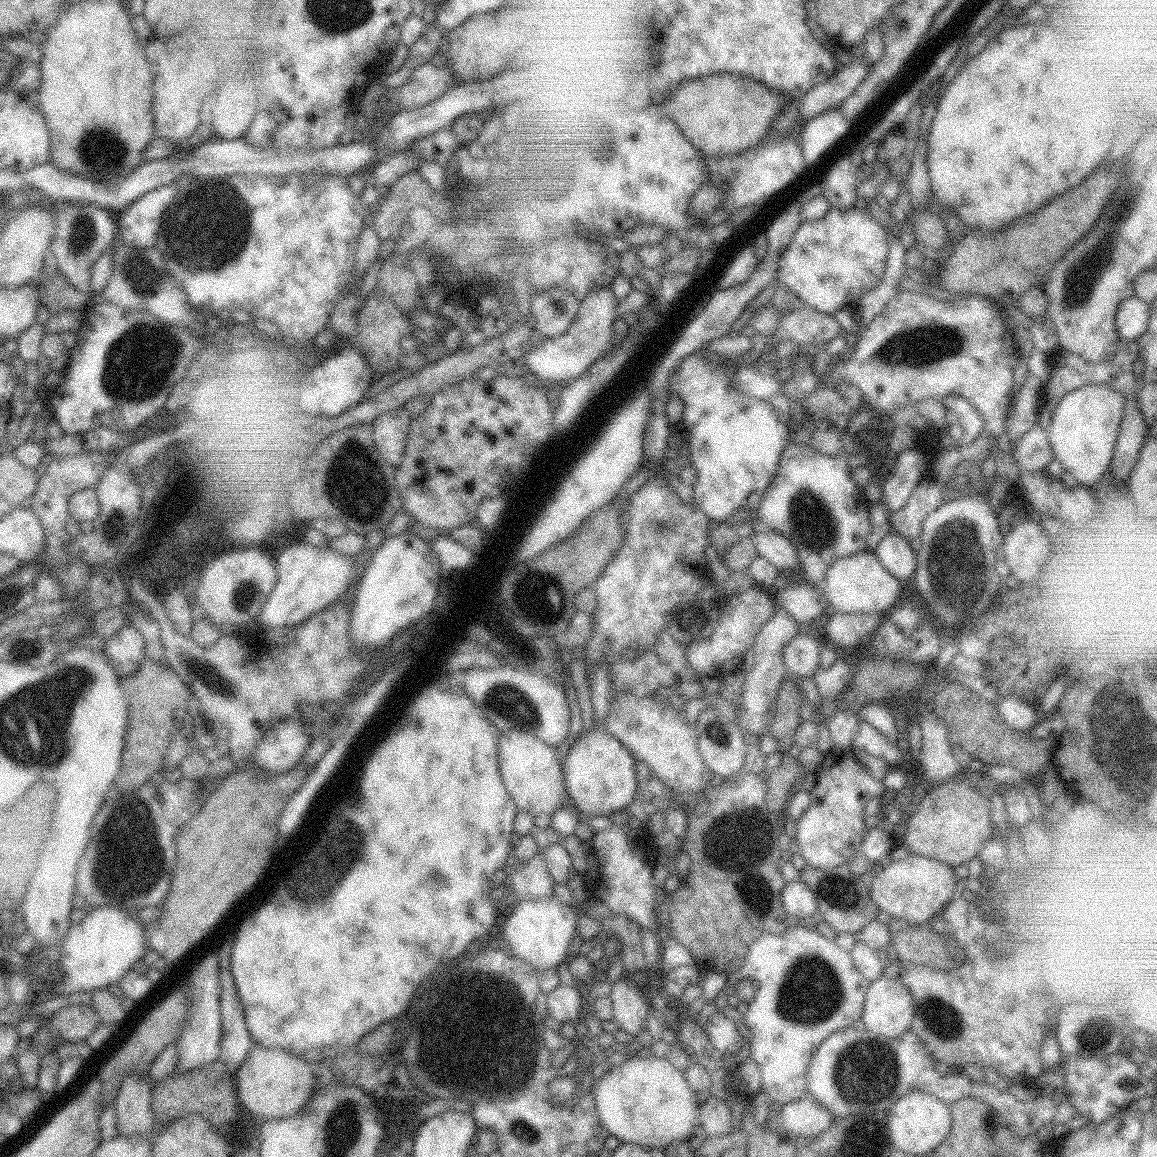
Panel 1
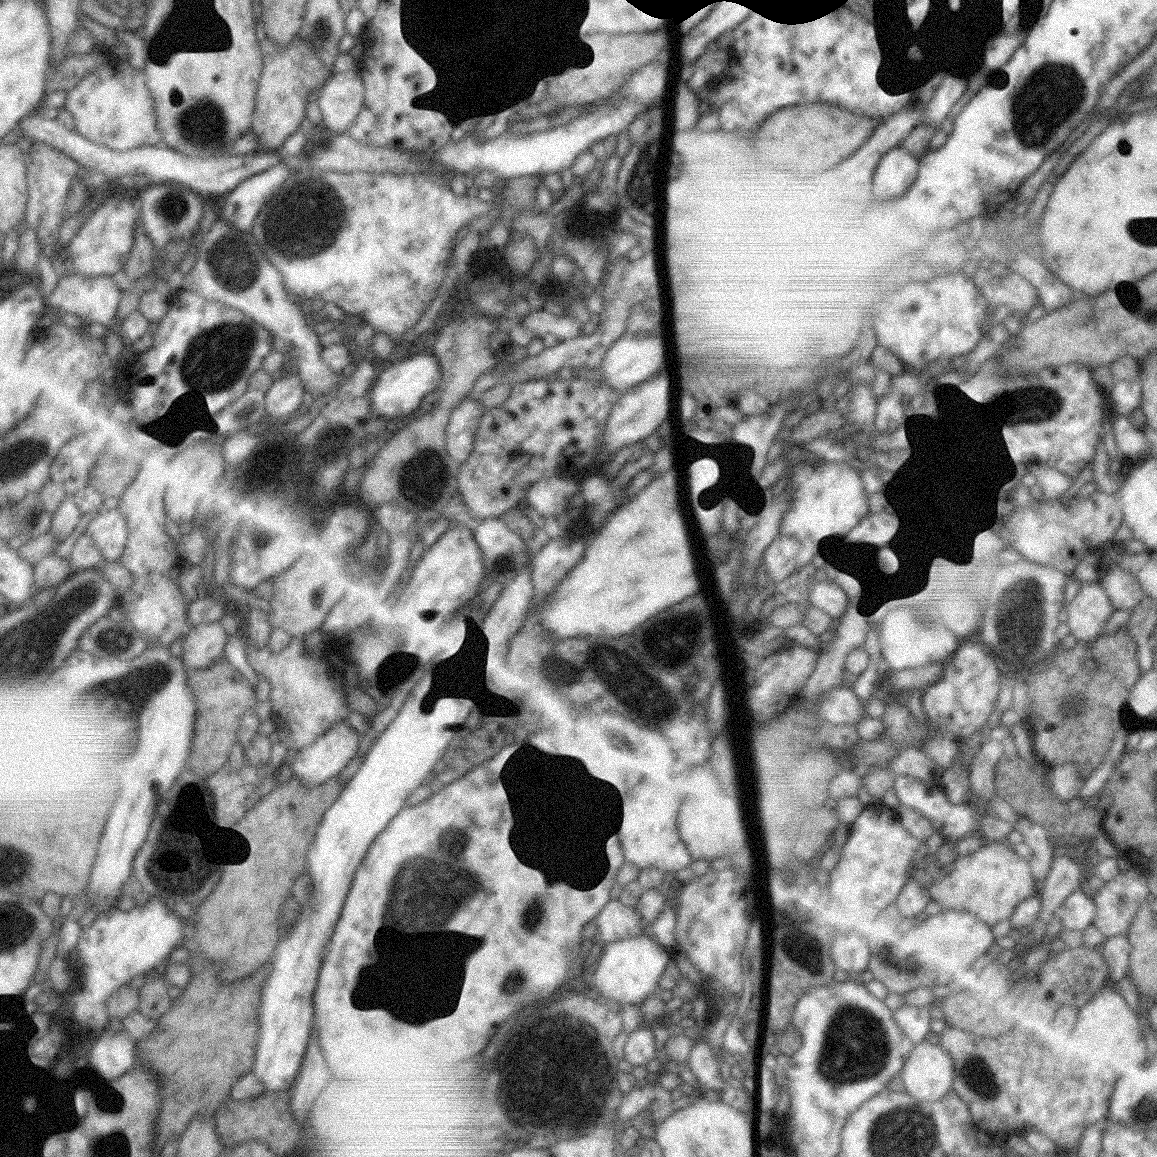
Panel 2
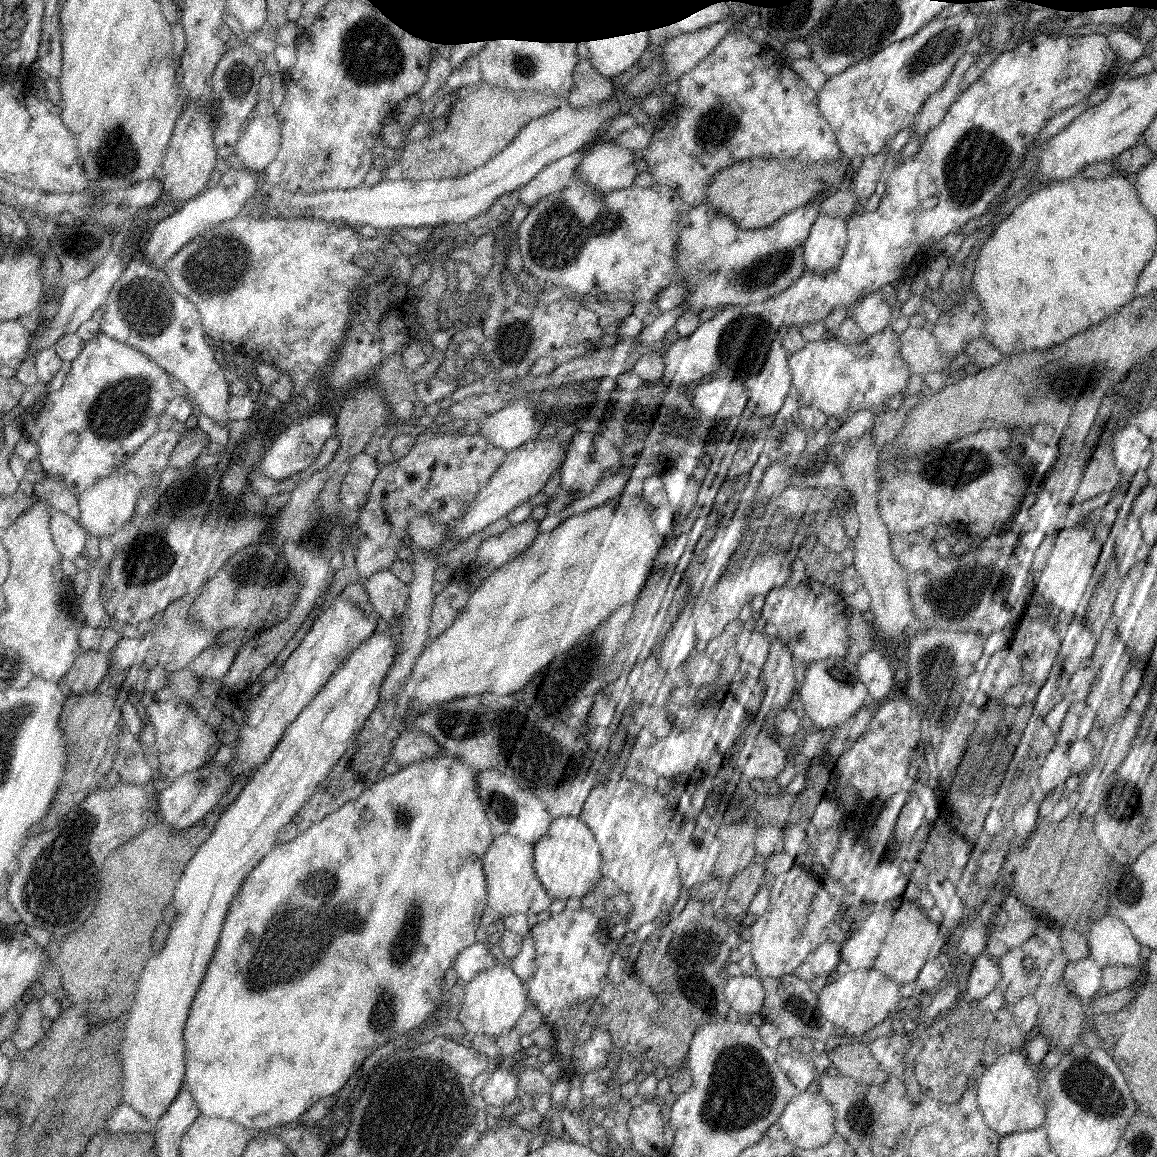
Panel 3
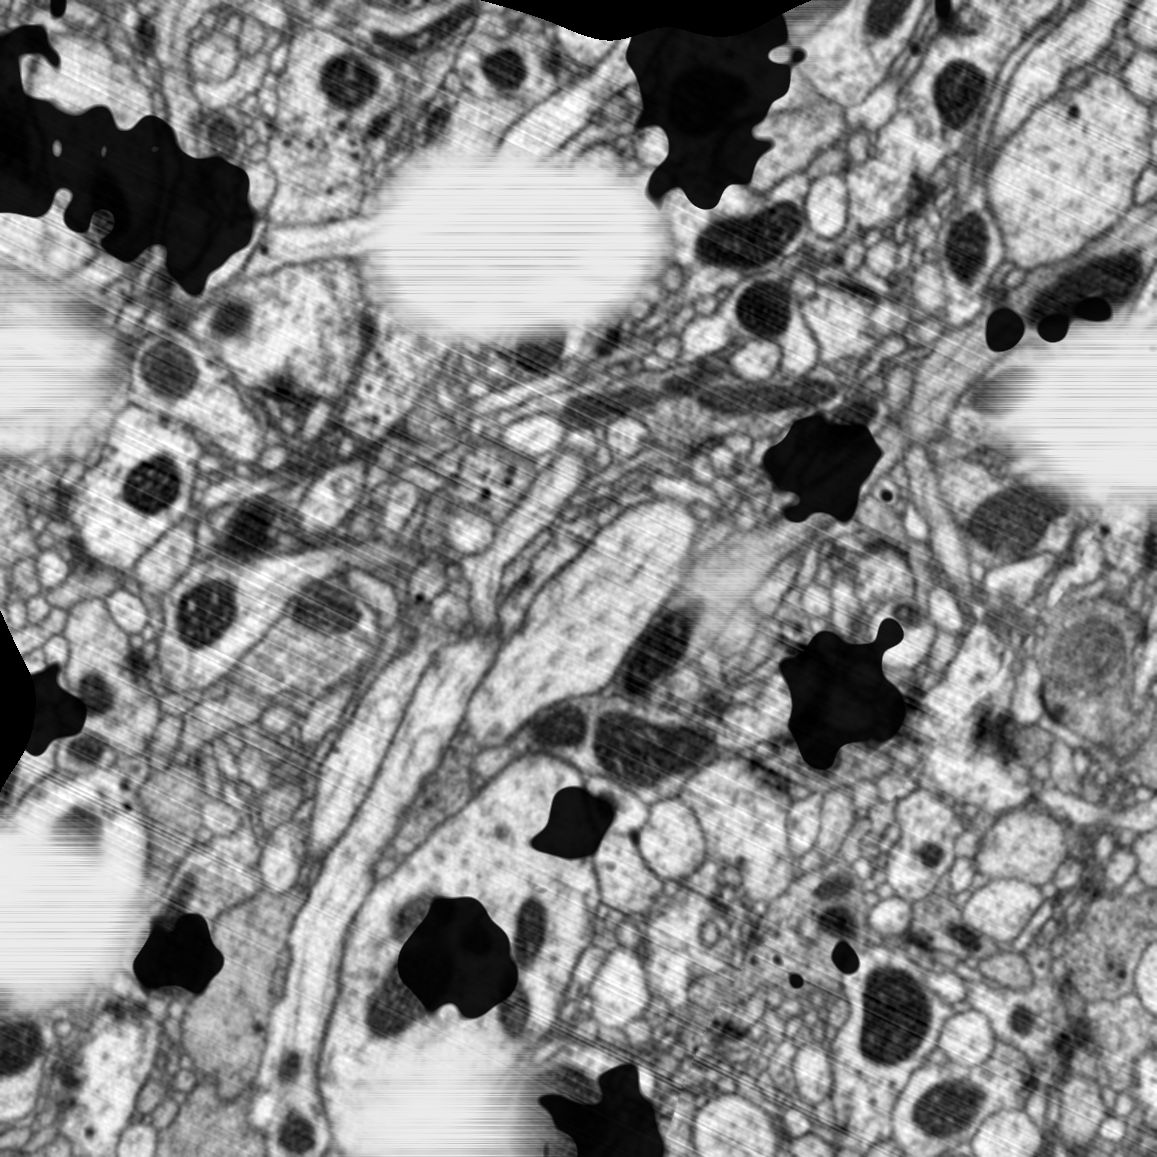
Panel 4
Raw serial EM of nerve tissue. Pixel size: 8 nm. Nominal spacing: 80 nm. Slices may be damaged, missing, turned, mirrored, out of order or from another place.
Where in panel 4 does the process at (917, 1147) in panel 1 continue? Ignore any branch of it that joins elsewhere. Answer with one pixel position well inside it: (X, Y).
(1008, 1141)

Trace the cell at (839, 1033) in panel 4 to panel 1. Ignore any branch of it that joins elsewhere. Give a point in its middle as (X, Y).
(807, 986)

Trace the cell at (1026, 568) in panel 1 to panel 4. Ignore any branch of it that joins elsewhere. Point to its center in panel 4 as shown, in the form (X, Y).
(1087, 563)

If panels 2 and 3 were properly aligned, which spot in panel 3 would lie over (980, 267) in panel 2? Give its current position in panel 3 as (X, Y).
(907, 329)

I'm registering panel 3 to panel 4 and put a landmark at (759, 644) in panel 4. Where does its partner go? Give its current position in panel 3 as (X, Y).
(683, 675)

